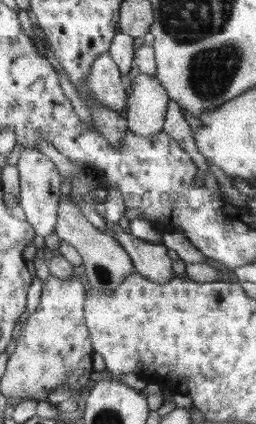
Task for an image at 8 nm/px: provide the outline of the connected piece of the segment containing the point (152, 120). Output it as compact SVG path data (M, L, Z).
M139 73L132 80L130 98L126 100L122 117L127 119L127 129L136 135L149 138L161 131L169 97L153 75Z

